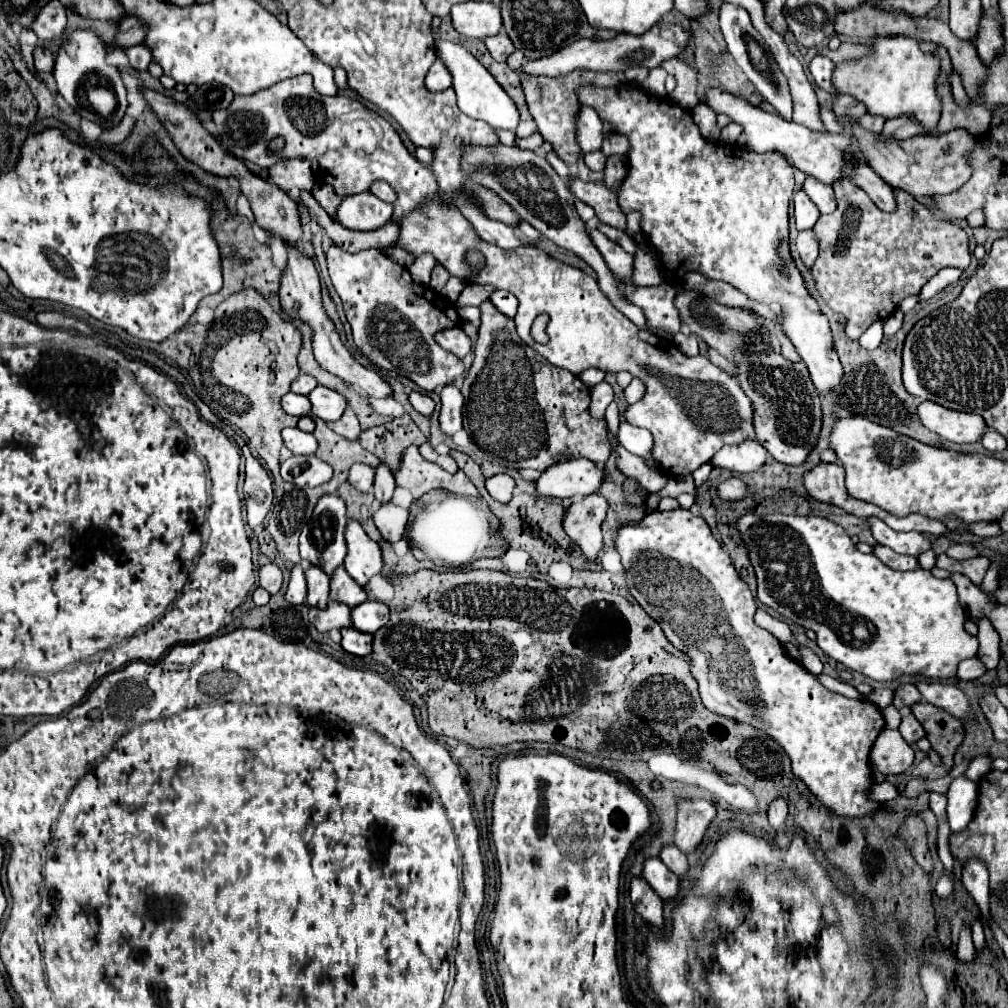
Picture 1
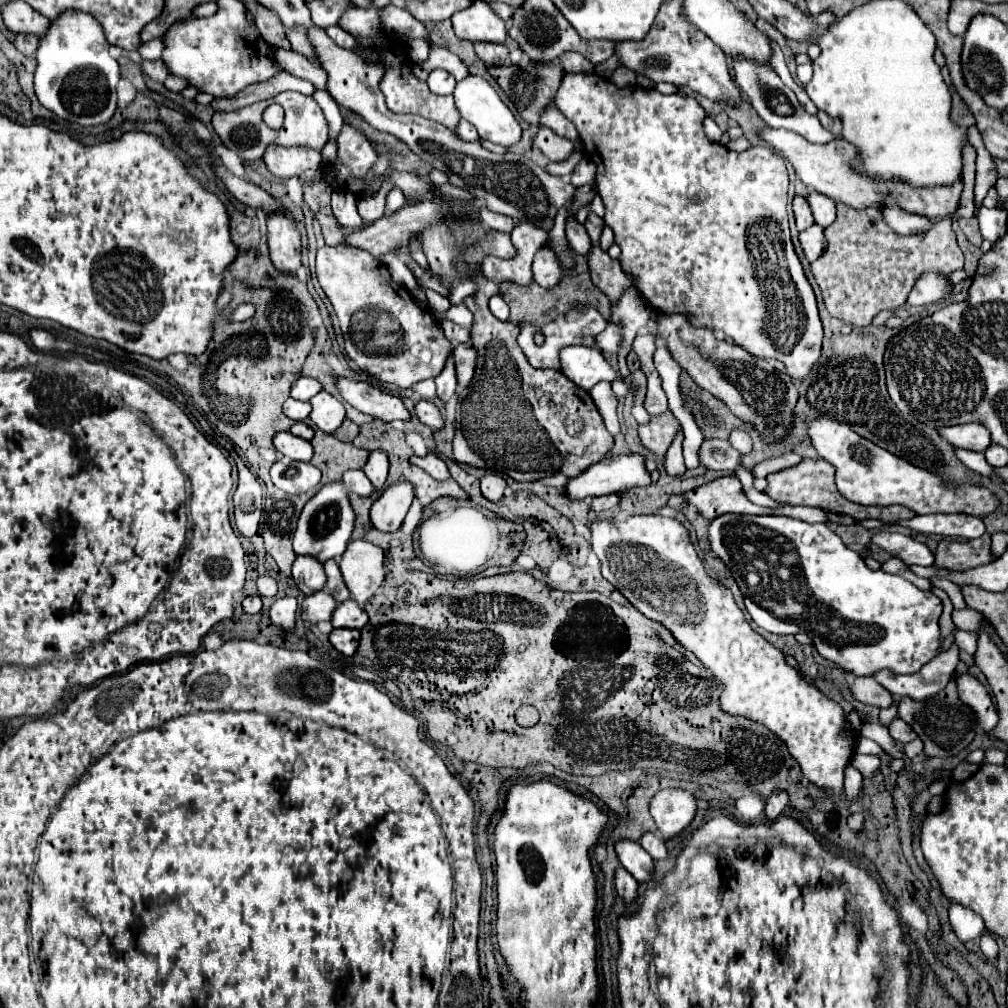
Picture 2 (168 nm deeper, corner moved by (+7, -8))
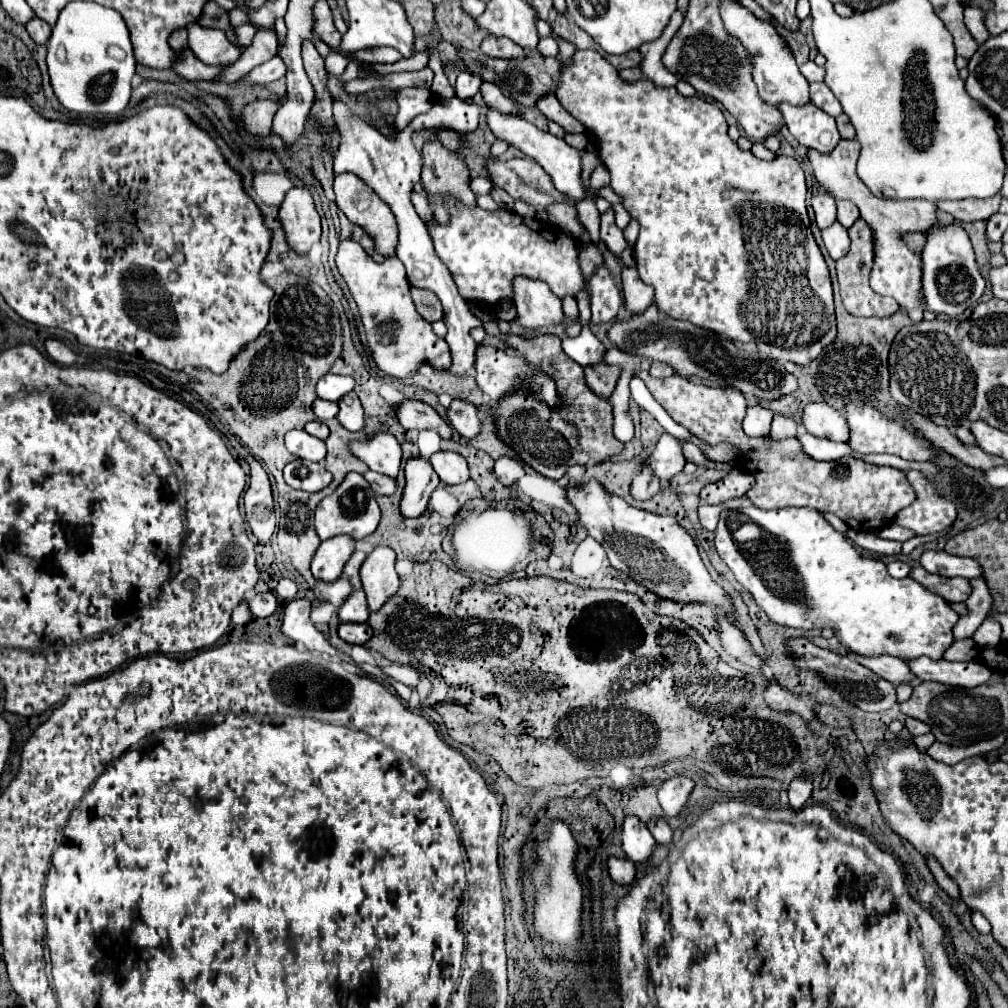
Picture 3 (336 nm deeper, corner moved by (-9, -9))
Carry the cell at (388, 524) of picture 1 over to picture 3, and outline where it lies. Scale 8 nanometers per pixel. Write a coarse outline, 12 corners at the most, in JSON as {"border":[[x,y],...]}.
{"border":[[422,456],[410,458],[402,516],[426,510],[440,478]]}

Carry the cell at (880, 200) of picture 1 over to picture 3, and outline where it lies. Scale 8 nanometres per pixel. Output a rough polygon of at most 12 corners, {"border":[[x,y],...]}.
{"border":[[956,224],[928,232],[928,310],[970,316],[986,280]]}

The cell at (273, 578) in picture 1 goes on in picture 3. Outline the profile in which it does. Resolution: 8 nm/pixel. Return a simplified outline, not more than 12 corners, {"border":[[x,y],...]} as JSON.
{"border":[[282,578],[276,586],[280,598],[292,600],[296,584]]}

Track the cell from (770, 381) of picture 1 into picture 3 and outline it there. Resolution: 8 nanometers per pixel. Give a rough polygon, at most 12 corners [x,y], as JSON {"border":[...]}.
{"border":[[654,302],[608,340],[680,376],[760,400],[796,390],[784,366],[672,320]]}

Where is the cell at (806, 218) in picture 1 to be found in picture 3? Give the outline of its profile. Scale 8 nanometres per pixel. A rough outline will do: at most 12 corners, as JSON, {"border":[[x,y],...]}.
{"border":[[830,194],[812,196],[820,230],[836,222],[836,200]]}

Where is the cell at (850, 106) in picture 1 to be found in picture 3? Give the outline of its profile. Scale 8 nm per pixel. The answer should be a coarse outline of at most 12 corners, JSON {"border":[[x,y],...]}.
{"border":[[846,114],[836,118],[838,132],[844,140],[854,138],[854,128]]}

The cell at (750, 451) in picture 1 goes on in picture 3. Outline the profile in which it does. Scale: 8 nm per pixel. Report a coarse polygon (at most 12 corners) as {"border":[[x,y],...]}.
{"border":[[750,406],[744,418],[748,436],[766,436],[774,412]]}

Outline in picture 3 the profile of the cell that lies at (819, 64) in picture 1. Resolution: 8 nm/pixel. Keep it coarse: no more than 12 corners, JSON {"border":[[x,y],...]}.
{"border":[[812,60],[798,66],[808,82],[822,82],[824,68]]}

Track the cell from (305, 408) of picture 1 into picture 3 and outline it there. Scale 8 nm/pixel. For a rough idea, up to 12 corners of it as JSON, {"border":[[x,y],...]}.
{"border":[[316,398],[312,410],[320,420],[336,416],[338,404]]}

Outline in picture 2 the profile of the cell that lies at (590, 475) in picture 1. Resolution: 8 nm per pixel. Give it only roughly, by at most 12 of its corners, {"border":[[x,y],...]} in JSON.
{"border":[[638,453],[604,461],[570,477],[572,501],[650,485]]}

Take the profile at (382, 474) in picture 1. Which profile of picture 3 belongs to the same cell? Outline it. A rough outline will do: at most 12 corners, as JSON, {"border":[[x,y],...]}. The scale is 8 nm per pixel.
{"border":[[378,430],[348,448],[370,470],[398,476],[402,448]]}

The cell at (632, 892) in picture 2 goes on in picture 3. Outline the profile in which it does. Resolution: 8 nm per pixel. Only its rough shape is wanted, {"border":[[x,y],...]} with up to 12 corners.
{"border":[[610,856],[608,874],[616,884],[632,884],[634,862]]}

